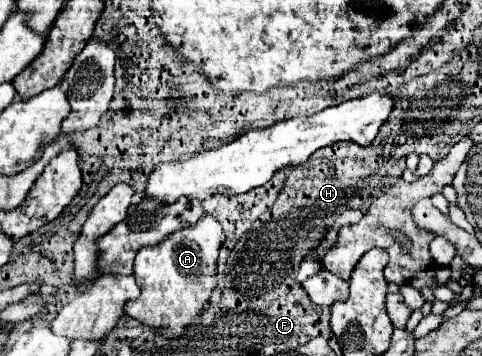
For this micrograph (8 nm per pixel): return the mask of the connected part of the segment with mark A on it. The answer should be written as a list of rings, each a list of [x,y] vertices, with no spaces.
[[[203,216],[195,226],[183,228],[173,232],[171,236],[165,238],[165,242],[157,244],[157,246],[147,246],[141,248],[135,256],[135,272],[133,276],[137,278],[137,284],[141,288],[141,294],[137,300],[127,302],[125,306],[125,314],[139,320],[143,326],[149,326],[153,330],[157,330],[161,336],[165,338],[183,338],[183,336],[191,336],[187,330],[187,326],[197,326],[203,310],[209,306],[209,298],[211,292],[217,286],[217,254],[219,248],[225,242],[225,234],[221,224],[211,216]]]

